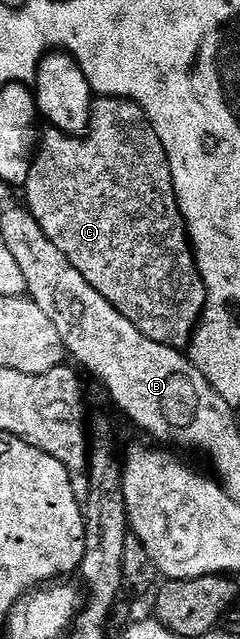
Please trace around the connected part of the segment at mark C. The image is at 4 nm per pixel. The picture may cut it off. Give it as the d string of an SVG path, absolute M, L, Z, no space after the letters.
M104 96L91 103L90 124L81 138L67 136L58 128L47 127L45 131L46 133L43 136L41 133L37 141L34 159L30 161L28 178L24 185L27 204L25 207L30 216L38 223L40 230L44 230L52 246L56 246L56 250L60 250L60 254L68 258L68 262L84 278L84 282L88 282L88 286L92 286L92 290L96 290L96 294L104 297L123 318L132 322L132 326L136 326L136 330L140 330L144 338L152 338L152 342L160 342L169 348L185 349L200 319L202 306L206 301L206 292L202 288L202 279L198 267L194 265L194 254L188 243L182 216L178 212L178 200L174 197L174 183L168 154L160 138L156 138L156 130L152 130L144 110L140 110L140 106L136 106L131 100L117 100L114 96Z

